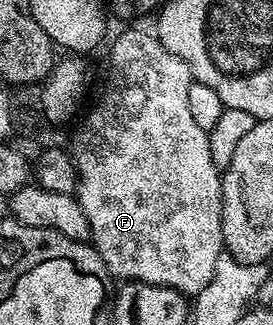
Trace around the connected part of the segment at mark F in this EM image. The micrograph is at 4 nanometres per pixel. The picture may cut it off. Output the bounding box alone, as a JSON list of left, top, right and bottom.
[68,28,224,298]

